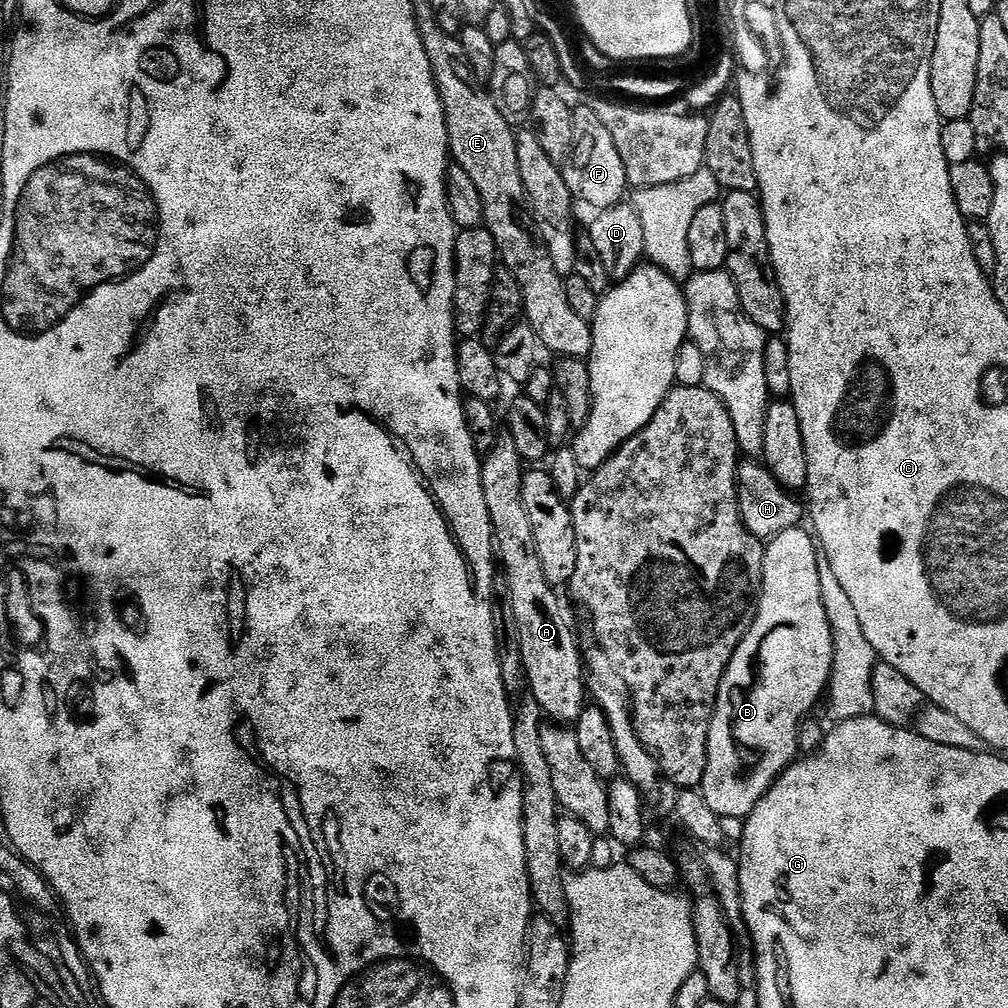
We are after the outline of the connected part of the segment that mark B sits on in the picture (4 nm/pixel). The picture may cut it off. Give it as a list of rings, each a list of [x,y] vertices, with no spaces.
[[[807,527],[782,530],[767,541],[760,602],[750,630],[742,638],[718,690],[714,718],[708,735],[706,774],[698,791],[721,818],[743,821],[762,802],[772,783],[798,756],[798,730],[808,712],[828,691],[834,666],[834,638],[822,602],[818,578],[818,544]]]

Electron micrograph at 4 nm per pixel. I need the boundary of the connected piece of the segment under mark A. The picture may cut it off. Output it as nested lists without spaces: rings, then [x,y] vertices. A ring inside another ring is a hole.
[[[500,434],[496,440],[496,445],[483,457],[480,469],[482,470],[482,486],[486,494],[486,504],[490,510],[490,520],[492,522],[492,535],[494,537],[494,548],[498,553],[498,564],[502,569],[502,576],[508,579],[508,596],[506,596],[507,603],[512,605],[514,610],[514,618],[518,622],[518,630],[522,634],[522,662],[524,663],[524,680],[526,681],[526,688],[530,691],[531,699],[536,701],[536,705],[540,707],[541,713],[545,717],[551,718],[553,721],[559,722],[565,726],[575,725],[576,720],[582,714],[582,710],[586,707],[586,660],[582,655],[580,657],[580,636],[576,633],[576,616],[572,613],[573,605],[560,597],[561,593],[553,584],[546,582],[546,573],[542,570],[542,562],[538,562],[538,550],[534,546],[534,530],[530,526],[530,517],[526,514],[524,503],[522,502],[522,478],[526,471],[526,462],[518,454],[518,446],[514,444],[514,438],[509,434]]]

